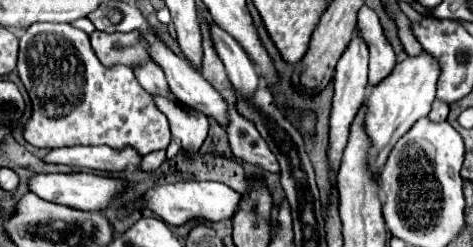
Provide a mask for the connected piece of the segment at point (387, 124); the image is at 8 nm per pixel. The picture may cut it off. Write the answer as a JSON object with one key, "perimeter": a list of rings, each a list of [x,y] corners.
{"perimeter":[[[423,52],[417,58],[405,58],[401,64],[397,64],[393,68],[393,72],[381,80],[377,86],[371,88],[371,92],[367,94],[367,102],[365,102],[365,132],[369,142],[369,150],[367,150],[367,168],[369,172],[377,178],[379,172],[383,170],[387,156],[391,152],[391,148],[395,146],[395,142],[411,130],[411,126],[429,114],[431,104],[435,100],[435,84],[439,78],[439,66],[437,62]]]}

